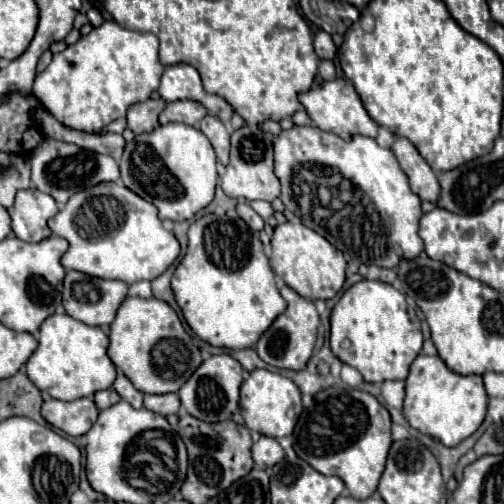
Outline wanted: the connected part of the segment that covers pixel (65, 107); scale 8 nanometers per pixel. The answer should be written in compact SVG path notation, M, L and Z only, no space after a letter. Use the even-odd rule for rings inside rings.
M112 20L108 32L90 32L64 52L54 54L48 68L36 76L34 94L64 126L98 134L108 122L126 116L128 106L148 100L158 88L162 72L158 38L126 30Z

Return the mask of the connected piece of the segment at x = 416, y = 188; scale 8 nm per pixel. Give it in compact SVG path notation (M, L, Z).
M394 136L392 152L394 152L400 168L406 172L412 192L418 194L422 200L436 202L440 196L440 184L438 184L432 168L426 164L426 160L414 148L414 144L408 138Z

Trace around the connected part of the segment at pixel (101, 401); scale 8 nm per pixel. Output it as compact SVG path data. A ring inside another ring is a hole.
M106 388L102 392L96 392L96 396L94 396L94 402L96 402L96 406L100 410L106 410L108 406L114 406L120 400L122 400L120 394L116 394L116 390L112 390L112 388Z

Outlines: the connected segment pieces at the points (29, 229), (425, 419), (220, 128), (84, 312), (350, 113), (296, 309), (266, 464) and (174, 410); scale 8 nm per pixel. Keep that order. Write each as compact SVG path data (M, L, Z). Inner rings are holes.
M20 190L12 208L12 230L24 242L40 242L50 236L48 220L58 212L56 200L40 190Z
M420 354L406 378L404 416L412 428L440 440L444 446L456 446L474 434L486 416L488 394L480 376L460 376L452 372L438 356Z
M204 116L200 122L200 130L206 134L210 144L216 150L218 162L222 166L228 166L228 152L230 152L230 130L224 122L220 122L216 116Z
M76 270L66 272L62 304L72 318L76 318L76 320L80 320L88 326L112 324L114 318L116 318L116 312L118 312L118 308L120 308L120 304L124 302L126 296L128 296L128 284L124 284L120 280L94 278L94 276L86 276L82 272L76 272Z
M332 80L332 82L322 82L316 84L314 88L310 88L310 92L300 94L300 102L304 104L308 116L312 118L312 122L326 132L332 132L344 140L354 138L354 136L368 136L368 138L376 138L378 134L378 124L370 118L370 114L366 112L358 92L354 90L350 80Z
M286 284L280 286L280 294L282 298L288 302L288 308L284 314L280 314L274 324L260 336L260 340L256 342L256 352L258 356L274 366L274 368L288 368L288 370L304 370L308 360L312 358L312 350L316 344L316 330L320 324L318 312L314 308L314 304L302 296L298 296L292 288L288 288Z
M260 436L260 440L252 446L252 458L258 468L266 470L284 458L284 450L274 438Z
M162 394L162 396L144 396L144 408L168 416L168 414L178 414L180 410L180 398L178 394Z

